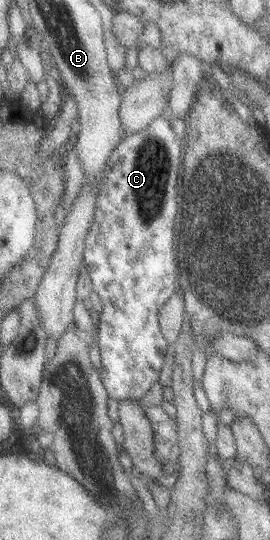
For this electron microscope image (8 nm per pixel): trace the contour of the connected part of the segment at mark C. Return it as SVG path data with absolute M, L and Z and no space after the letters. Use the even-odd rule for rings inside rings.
M166 115L156 116L145 128L141 129L135 134L124 135L121 142L111 151L105 163L102 176L98 182L95 197L95 212L93 212L93 222L89 226L87 236L85 236L84 250L82 252L82 267L87 269L87 276L89 284L91 284L91 291L97 294L100 300L100 309L97 311L99 316L95 317L96 342L99 346L99 362L101 370L98 372L100 381L104 386L106 395L111 400L122 401L132 400L136 401L142 398L149 390L149 387L158 379L158 374L164 363L164 354L168 349L168 344L164 336L160 333L158 327L158 310L159 307L178 292L178 270L175 266L175 256L173 256L173 226L175 226L175 216L177 216L177 174L180 171L180 164L182 161L182 151L184 150L182 138L177 136L169 125L169 120Z

